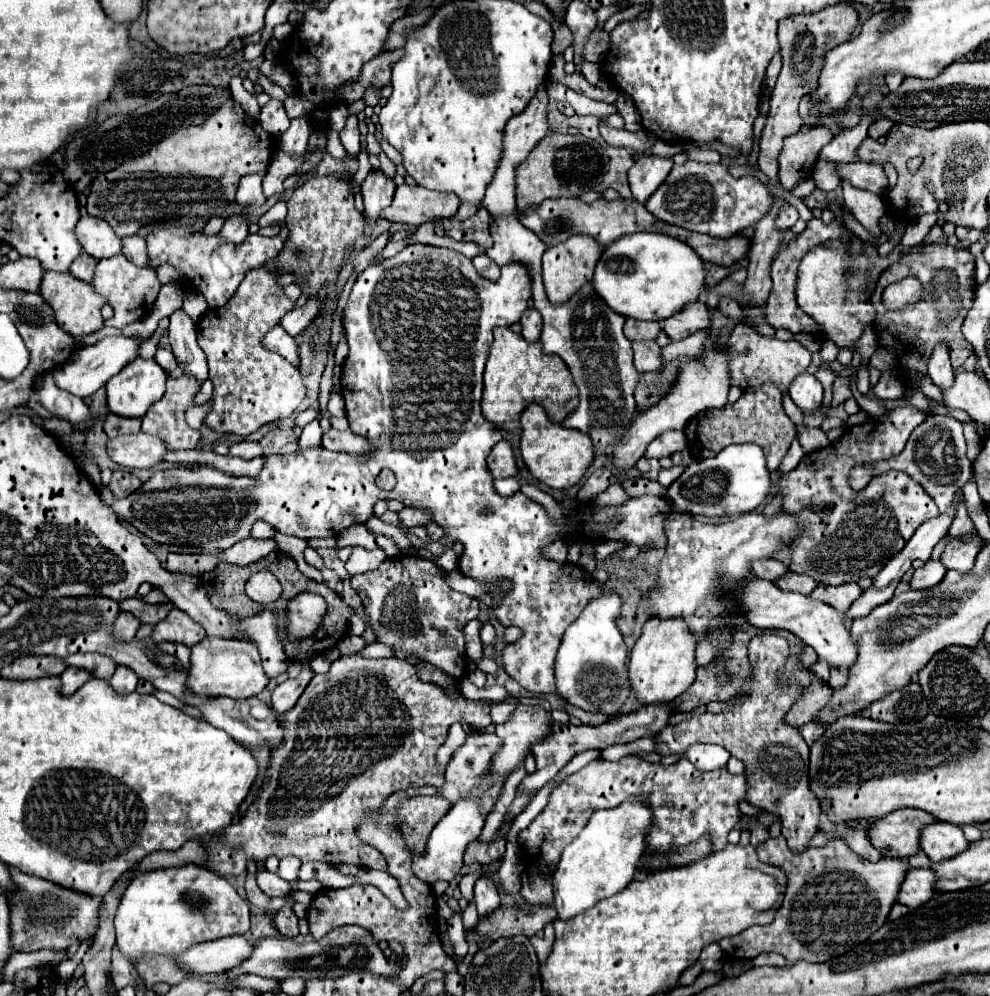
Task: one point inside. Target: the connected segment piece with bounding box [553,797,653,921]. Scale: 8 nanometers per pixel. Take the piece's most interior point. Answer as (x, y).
(601, 862)

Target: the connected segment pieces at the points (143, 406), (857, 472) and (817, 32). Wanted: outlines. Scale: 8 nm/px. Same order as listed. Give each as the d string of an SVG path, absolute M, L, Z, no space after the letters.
M139 357L137 361L133 361L133 365L125 365L125 369L117 373L115 377L111 377L105 385L107 403L109 403L111 413L121 415L121 417L143 417L147 409L163 397L165 381L167 381L167 373L155 359Z
M929 415L925 419L925 423L921 423L911 433L907 447L903 449L901 455L887 459L887 461L873 463L873 465L857 465L849 473L849 485L851 485L851 489L863 489L863 485L869 483L875 475L881 475L881 473L891 471L891 469L899 469L899 471L909 473L935 499L939 511L945 513L945 509L949 509L949 505L953 505L953 493L959 487L963 487L973 473L973 465L965 455L963 425L953 417Z
M841 1L837 5L829 5L817 13L811 15L791 15L783 21L779 21L779 45L781 45L781 57L783 57L783 69L779 73L777 85L771 93L771 113L767 117L763 135L759 139L761 153L759 153L759 169L775 183L777 179L777 155L781 151L781 141L785 135L797 133L801 129L801 117L797 113L799 99L805 93L813 91L813 85L817 85L817 73L821 73L821 65L825 61L825 53L845 41L851 39L853 29L857 27L859 15L853 9L851 3Z

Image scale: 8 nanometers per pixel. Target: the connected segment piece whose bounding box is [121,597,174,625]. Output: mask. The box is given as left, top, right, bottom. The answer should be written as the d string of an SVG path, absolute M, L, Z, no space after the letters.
M139 597L133 599L125 599L121 601L121 611L129 611L135 617L141 619L141 623L151 623L157 625L159 621L163 621L167 617L167 613L174 607L173 602L169 601L166 605L149 605L145 601L141 601Z

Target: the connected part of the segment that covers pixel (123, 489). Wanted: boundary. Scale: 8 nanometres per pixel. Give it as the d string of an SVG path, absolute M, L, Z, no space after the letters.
M115 471L111 481L109 481L109 489L117 499L131 495L139 485L141 485L141 481L127 471Z

